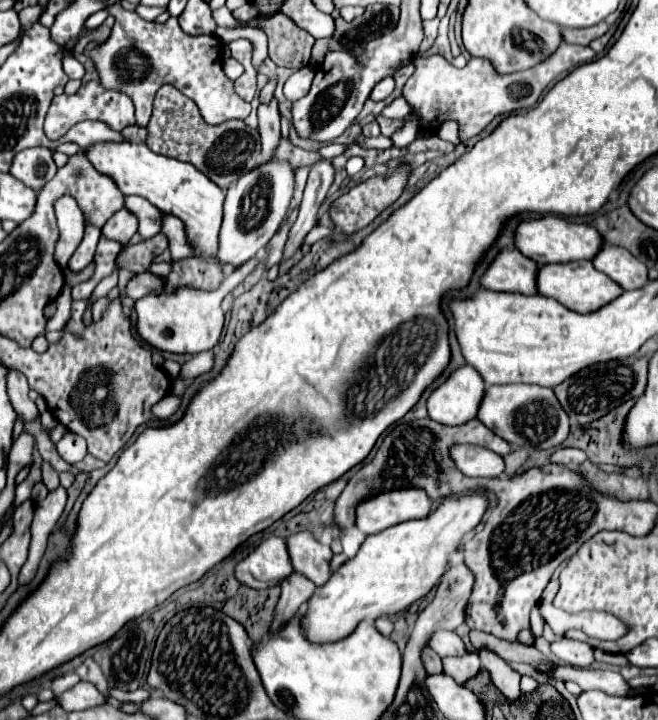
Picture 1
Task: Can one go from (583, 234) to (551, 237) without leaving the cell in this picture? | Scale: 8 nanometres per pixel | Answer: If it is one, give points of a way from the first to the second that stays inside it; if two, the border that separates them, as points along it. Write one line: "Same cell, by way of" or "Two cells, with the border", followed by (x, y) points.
Same cell, by way of (567, 231)

